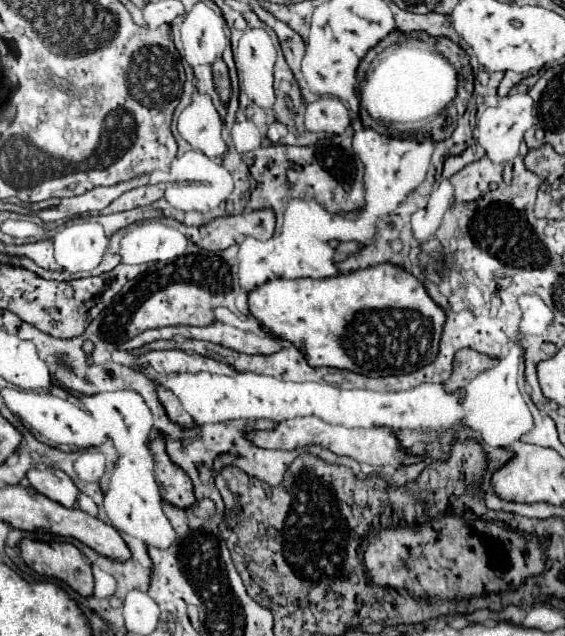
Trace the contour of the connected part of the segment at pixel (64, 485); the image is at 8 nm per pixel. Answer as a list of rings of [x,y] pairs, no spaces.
[[[33,467],[27,471],[25,479],[33,489],[37,489],[41,495],[61,503],[63,507],[73,507],[79,495],[79,489],[71,481],[69,475],[65,475],[61,469],[53,467]]]

